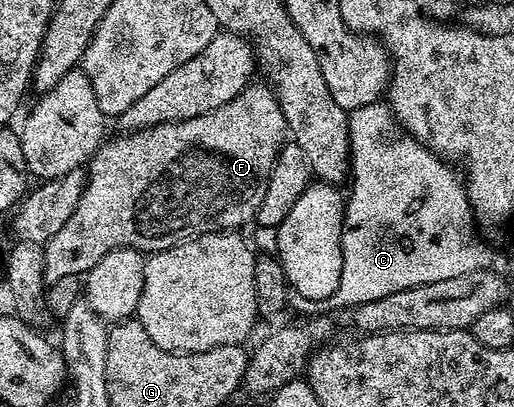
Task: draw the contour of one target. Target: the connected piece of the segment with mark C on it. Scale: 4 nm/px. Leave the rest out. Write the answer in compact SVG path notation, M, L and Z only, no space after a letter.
M388 104L349 113L349 155L351 184L349 193L347 189L345 223L341 227L343 275L335 294L338 306L371 303L383 299L383 295L395 295L395 291L455 279L455 275L467 275L490 264L489 249L477 238L479 225L469 206L466 182L450 162L419 144L414 137L402 135Z

